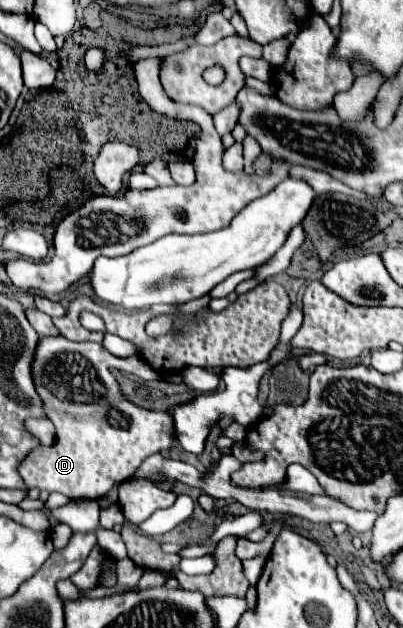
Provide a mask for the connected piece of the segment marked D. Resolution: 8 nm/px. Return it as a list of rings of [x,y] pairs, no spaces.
[[[39,336],[31,374],[37,394],[43,400],[43,412],[57,428],[57,442],[51,448],[35,448],[31,450],[21,464],[17,466],[19,476],[23,478],[27,490],[39,488],[41,492],[61,492],[71,500],[77,498],[103,498],[115,484],[123,482],[119,486],[119,506],[127,522],[139,524],[147,516],[157,509],[172,506],[178,494],[171,490],[161,490],[149,480],[131,478],[135,470],[141,466],[141,462],[161,450],[171,450],[175,446],[175,430],[173,430],[173,418],[165,410],[145,410],[129,400],[123,398],[117,380],[109,372],[107,366],[95,366],[93,364],[93,350],[87,346],[89,342],[71,342],[63,336]]]

